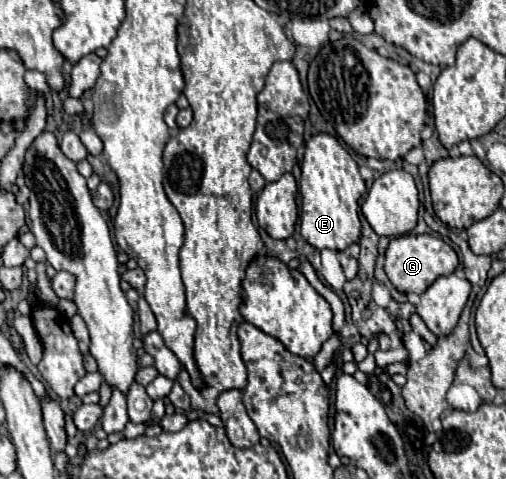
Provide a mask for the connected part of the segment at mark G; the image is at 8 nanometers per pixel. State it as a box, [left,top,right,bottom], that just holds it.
[384,234,459,294]

